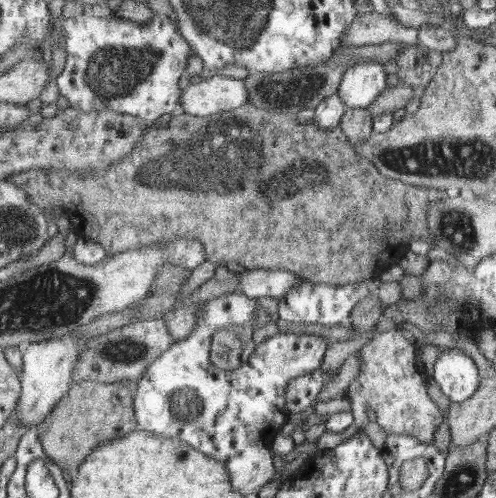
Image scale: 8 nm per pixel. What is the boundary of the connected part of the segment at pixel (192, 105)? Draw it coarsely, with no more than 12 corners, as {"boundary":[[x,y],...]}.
{"boundary":[[216,74],[183,93],[189,114],[247,108],[248,82]]}

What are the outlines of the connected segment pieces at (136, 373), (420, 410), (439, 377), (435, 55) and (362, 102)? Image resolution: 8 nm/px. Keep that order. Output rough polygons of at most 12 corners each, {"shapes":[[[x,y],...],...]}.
{"shapes":[[[168,314],[88,341],[73,383],[142,381],[176,338]],[[401,328],[374,335],[348,389],[360,431],[432,444],[442,414]],[[447,348],[433,378],[450,402],[479,387],[479,365],[462,349]],[[421,44],[396,54],[399,82],[428,86],[442,53]],[[383,62],[346,70],[339,96],[368,108],[386,86]]]}

